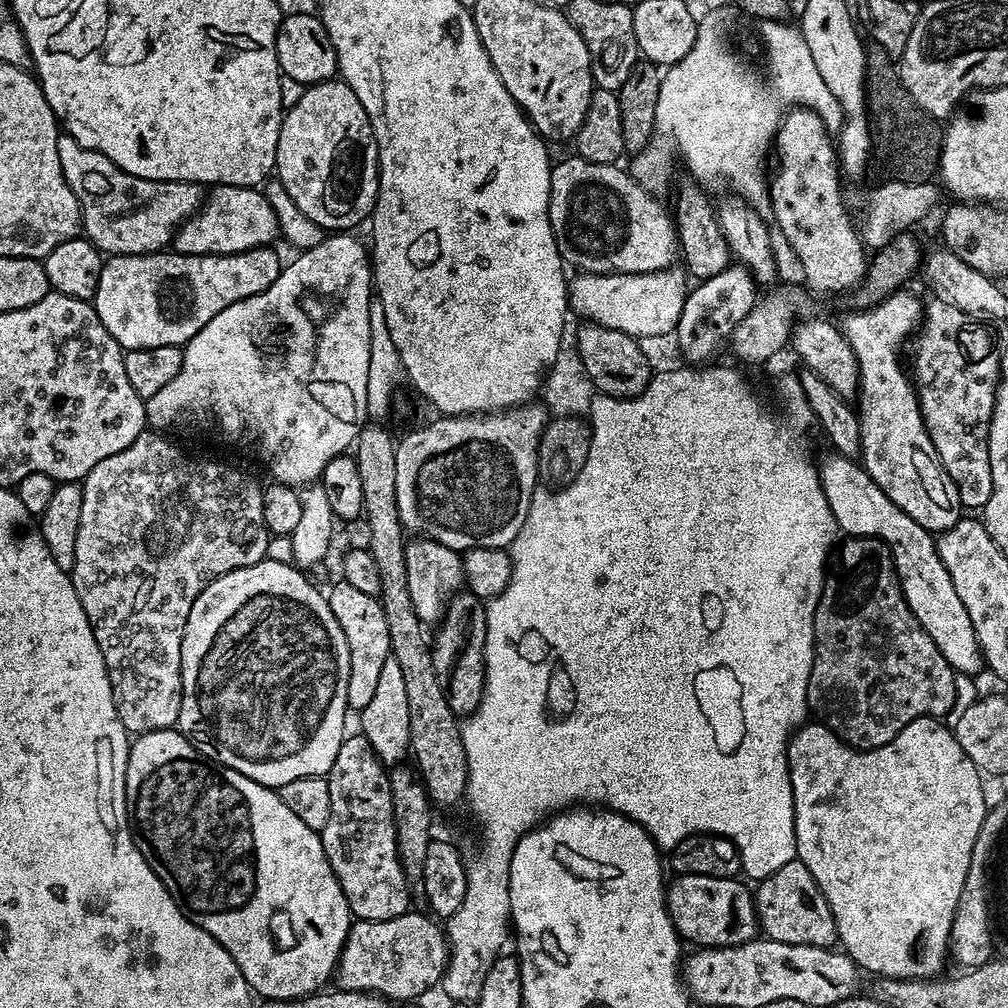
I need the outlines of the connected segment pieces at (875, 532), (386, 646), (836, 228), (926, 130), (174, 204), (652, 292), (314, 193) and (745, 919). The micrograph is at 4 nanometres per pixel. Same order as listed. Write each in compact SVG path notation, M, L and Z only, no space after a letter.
M831 455L818 460L818 475L837 529L848 538L875 536L885 544L892 556L902 594L922 630L926 630L926 634L934 638L934 646L942 650L942 658L950 662L957 674L964 675L965 672L972 676L979 668L983 669L984 656L974 634L974 622L970 622L970 614L966 614L966 606L962 606L962 598L958 598L958 590L954 590L954 582L950 582L950 574L946 574L946 566L942 566L942 558L936 553L933 533L918 526L910 514L902 514L902 510L882 494L878 482L874 482L853 457Z
M337 582L332 589L327 589L326 595L334 618L338 618L338 626L342 626L342 634L346 634L346 646L350 646L350 682L346 684L346 698L348 699L349 709L358 714L374 699L382 666L386 662L386 658L392 655L390 629L386 627L386 614L382 610L377 597L362 594L362 590L343 582Z
M799 106L793 107L791 111L785 115L784 119L780 122L780 128L776 131L776 139L774 141L774 156L776 152L776 173L770 176L770 183L768 186L768 198L770 201L770 216L776 219L776 224L780 227L780 232L784 235L786 243L792 247L792 252L796 255L796 260L800 263L800 268L804 271L804 280L813 288L816 292L844 292L847 288L855 289L857 285L863 281L869 266L869 261L864 260L864 253L866 253L866 247L861 239L861 233L858 231L857 225L852 225L852 220L849 209L844 204L844 193L842 191L841 184L838 184L838 154L834 149L834 140L828 137L830 132L829 125L825 124L824 120L816 112L813 112L810 108L802 108Z
M869 43L866 48L866 63L864 65L864 99L868 114L868 137L872 143L870 149L870 164L885 181L897 180L902 183L922 183L931 181L937 175L940 166L940 146L942 143L942 128L933 117L929 116L910 98L910 94L902 86L900 73L893 57L882 50L882 46Z
M67 134L58 138L58 162L62 162L62 174L80 203L83 235L108 256L165 251L176 229L206 199L205 189L199 184L188 184L185 180L147 180L126 174L106 154L78 146Z
M679 267L665 268L662 272L646 274L594 274L585 272L571 281L568 303L571 311L585 321L610 330L620 330L627 336L664 336L675 333L676 323L682 314L686 276Z
M333 78L307 85L302 98L298 98L298 102L285 111L278 134L274 176L298 210L323 230L352 230L355 224L363 220L365 223L371 217L380 189L376 135L366 110L362 110L362 102L358 102L358 94L354 94L344 80Z
M706 874L677 875L676 881L669 883L666 888L668 898L668 913L674 922L676 932L680 935L681 941L688 940L692 946L700 948L725 948L735 944L744 944L757 935L758 925L756 922L756 902L753 893L747 883L739 884L739 879L733 878L710 878Z

